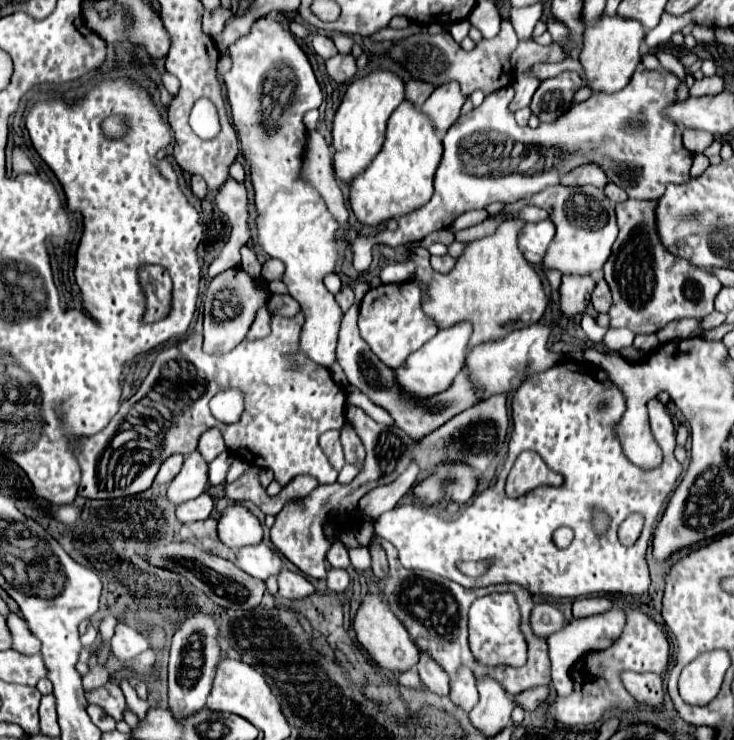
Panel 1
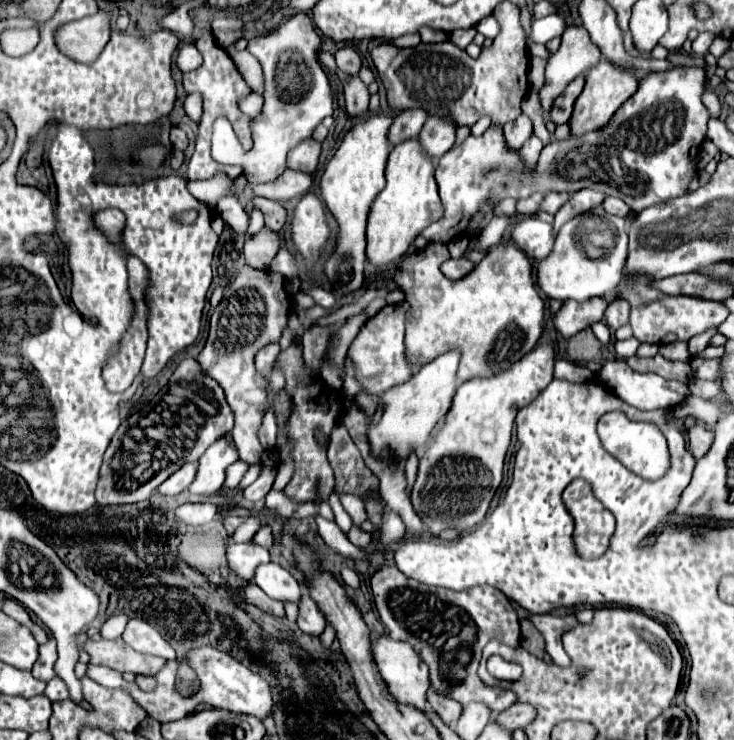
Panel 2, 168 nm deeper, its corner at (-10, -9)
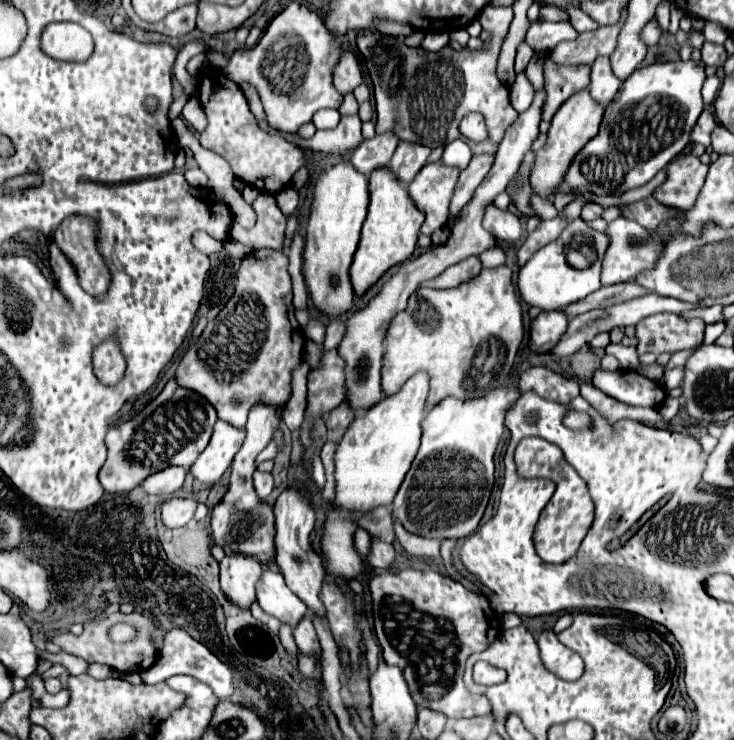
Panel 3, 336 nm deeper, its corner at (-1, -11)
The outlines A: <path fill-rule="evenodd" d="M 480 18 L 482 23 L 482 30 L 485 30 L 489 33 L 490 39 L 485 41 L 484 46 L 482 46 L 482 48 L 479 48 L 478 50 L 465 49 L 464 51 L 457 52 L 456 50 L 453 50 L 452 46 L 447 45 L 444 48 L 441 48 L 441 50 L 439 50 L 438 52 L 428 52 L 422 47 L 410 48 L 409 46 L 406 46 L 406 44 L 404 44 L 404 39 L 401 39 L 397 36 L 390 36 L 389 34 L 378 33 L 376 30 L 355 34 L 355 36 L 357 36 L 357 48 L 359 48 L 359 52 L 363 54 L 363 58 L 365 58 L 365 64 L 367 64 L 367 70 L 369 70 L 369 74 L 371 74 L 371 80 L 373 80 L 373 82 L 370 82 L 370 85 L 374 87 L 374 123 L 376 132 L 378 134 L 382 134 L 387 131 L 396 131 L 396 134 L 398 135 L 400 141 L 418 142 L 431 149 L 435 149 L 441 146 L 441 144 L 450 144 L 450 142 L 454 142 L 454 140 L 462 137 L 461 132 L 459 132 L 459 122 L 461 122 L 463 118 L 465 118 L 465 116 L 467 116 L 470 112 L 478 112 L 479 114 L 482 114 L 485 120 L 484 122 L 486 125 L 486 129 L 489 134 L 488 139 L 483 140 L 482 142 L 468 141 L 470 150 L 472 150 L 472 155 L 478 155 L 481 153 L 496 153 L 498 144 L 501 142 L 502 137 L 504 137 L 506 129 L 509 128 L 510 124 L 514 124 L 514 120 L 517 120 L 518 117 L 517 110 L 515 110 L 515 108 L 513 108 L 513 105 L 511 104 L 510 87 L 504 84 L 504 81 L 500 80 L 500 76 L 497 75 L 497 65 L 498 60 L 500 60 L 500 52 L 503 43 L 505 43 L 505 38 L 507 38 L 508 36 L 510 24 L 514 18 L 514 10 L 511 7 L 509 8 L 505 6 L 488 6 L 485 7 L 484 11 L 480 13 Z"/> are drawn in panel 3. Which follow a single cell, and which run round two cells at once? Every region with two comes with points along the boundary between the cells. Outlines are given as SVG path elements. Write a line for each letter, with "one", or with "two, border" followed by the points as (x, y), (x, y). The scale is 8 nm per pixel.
A: one

